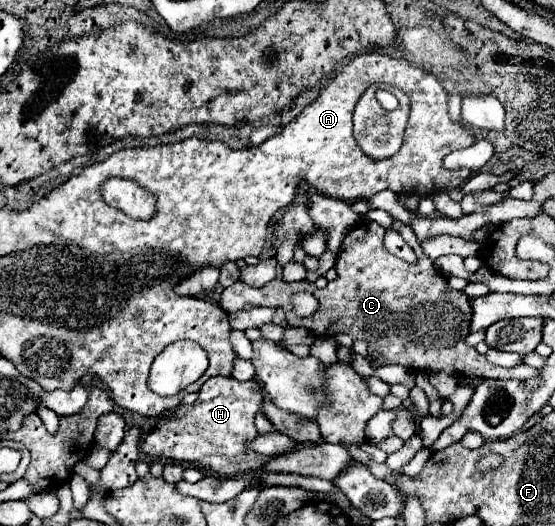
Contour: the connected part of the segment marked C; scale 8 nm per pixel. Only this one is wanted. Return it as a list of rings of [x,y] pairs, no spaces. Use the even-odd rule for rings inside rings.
[[[393,220],[391,230],[399,232],[403,236],[403,240],[413,248],[415,256],[419,256],[419,260],[415,264],[409,264],[409,262],[403,262],[397,256],[391,256],[383,246],[383,236],[385,236],[387,230],[383,226],[379,226],[377,222],[367,222],[363,226],[355,226],[345,236],[335,263],[338,277],[333,282],[329,282],[323,290],[317,290],[315,286],[309,286],[307,282],[285,284],[283,280],[273,280],[263,288],[251,288],[251,286],[243,284],[243,282],[235,282],[233,286],[229,286],[229,288],[225,288],[221,292],[219,306],[229,314],[233,314],[237,310],[243,310],[245,304],[271,306],[271,308],[283,306],[285,312],[287,312],[287,322],[291,326],[305,326],[305,328],[313,330],[319,336],[325,336],[325,334],[335,336],[339,332],[347,332],[347,334],[351,334],[353,340],[365,338],[369,342],[369,350],[381,352],[381,358],[377,360],[379,364],[401,364],[401,366],[407,366],[407,368],[417,368],[417,370],[427,370],[427,372],[445,370],[447,374],[455,374],[455,370],[457,370],[457,376],[477,376],[477,378],[491,378],[491,380],[511,380],[511,378],[527,380],[527,378],[533,378],[537,374],[537,370],[531,368],[531,366],[521,364],[521,366],[515,366],[515,368],[501,368],[501,366],[489,364],[485,356],[481,356],[475,348],[467,346],[465,338],[469,334],[469,320],[471,320],[469,298],[465,296],[465,292],[449,290],[445,278],[435,270],[433,262],[423,254],[423,250],[421,250],[421,246],[419,246],[419,242],[417,242],[411,228],[407,228],[399,220]],[[297,292],[311,292],[319,300],[319,310],[315,314],[307,316],[307,318],[299,318],[297,314],[293,314],[291,296],[297,294]],[[427,308],[435,308],[435,310],[431,310],[429,314],[419,314],[421,310],[425,312]]]

